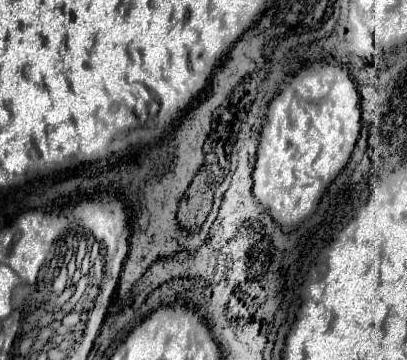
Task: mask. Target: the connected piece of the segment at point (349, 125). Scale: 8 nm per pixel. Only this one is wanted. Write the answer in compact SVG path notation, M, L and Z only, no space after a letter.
M312 63L298 73L292 81L270 101L268 123L262 129L262 139L258 145L256 167L254 167L254 187L252 193L258 203L270 211L272 219L282 231L294 231L304 219L308 219L328 191L328 185L338 177L338 173L350 161L354 145L360 135L360 95L348 71L342 71L338 63Z

